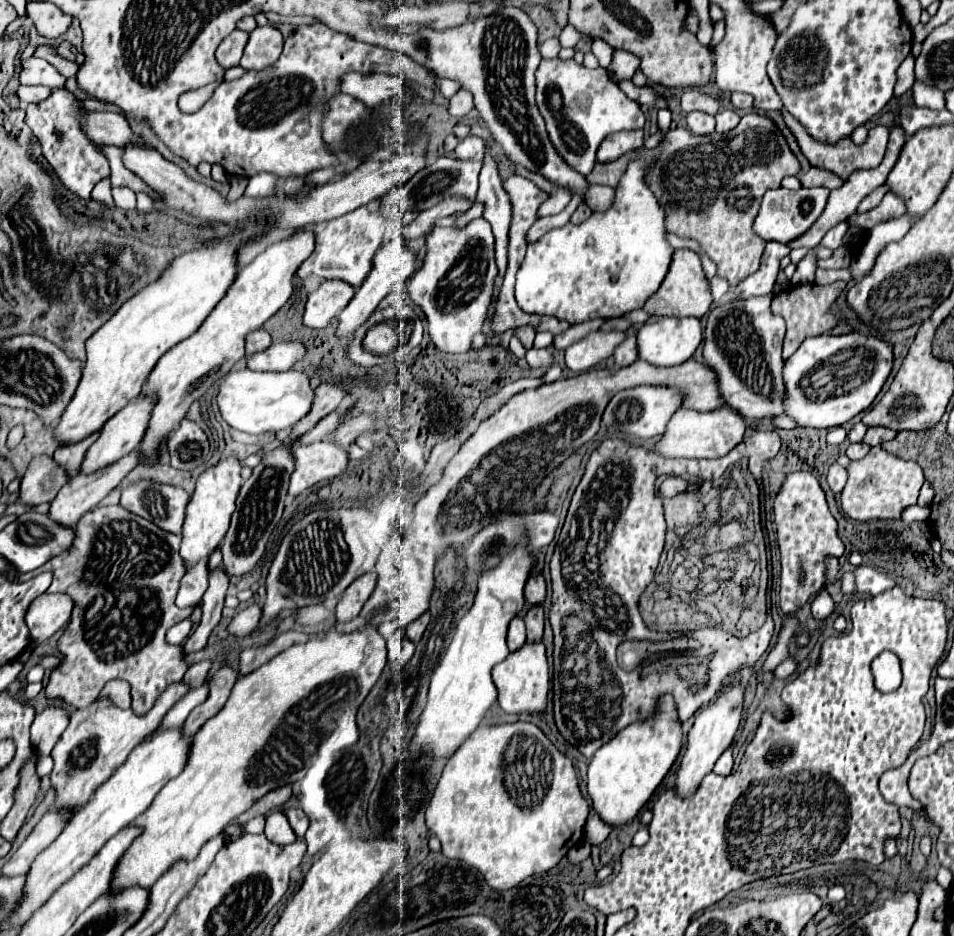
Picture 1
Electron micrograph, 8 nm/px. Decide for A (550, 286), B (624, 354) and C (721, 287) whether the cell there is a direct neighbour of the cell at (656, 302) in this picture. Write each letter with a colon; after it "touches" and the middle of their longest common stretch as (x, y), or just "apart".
A: touches (662, 280)
B: apart
C: touches (710, 293)

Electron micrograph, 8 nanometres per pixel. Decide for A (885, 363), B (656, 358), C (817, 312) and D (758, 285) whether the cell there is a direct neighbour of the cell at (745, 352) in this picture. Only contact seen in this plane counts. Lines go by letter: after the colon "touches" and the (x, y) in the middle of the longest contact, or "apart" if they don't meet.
A: touches (784, 387)
B: touches (702, 336)
C: touches (784, 325)
D: touches (751, 296)

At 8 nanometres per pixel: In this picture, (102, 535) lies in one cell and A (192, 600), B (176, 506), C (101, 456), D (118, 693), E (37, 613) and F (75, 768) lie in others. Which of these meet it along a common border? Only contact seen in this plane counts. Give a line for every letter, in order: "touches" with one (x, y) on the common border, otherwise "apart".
A: touches (177, 593)
B: touches (148, 520)
C: apart
D: touches (119, 679)
E: touches (69, 596)
F: touches (155, 700)

